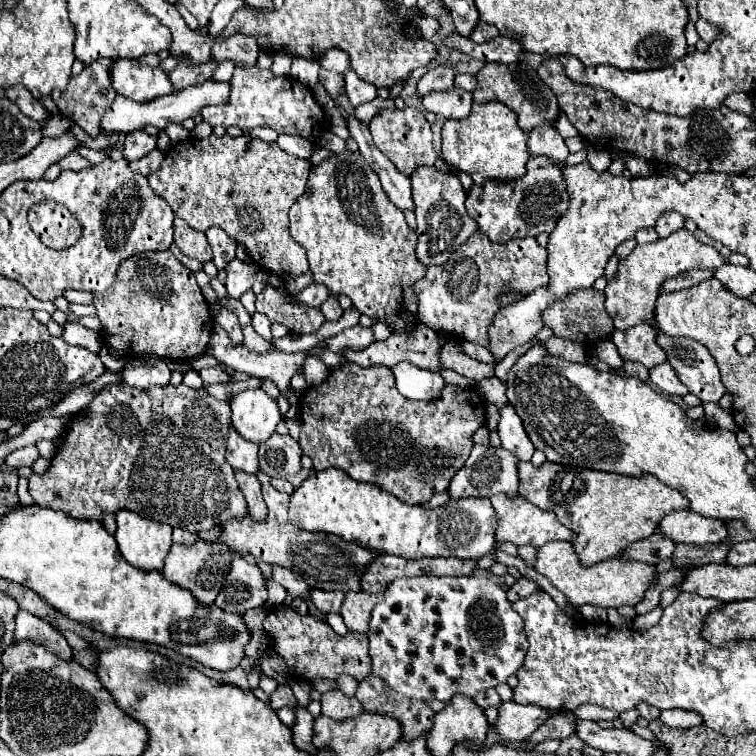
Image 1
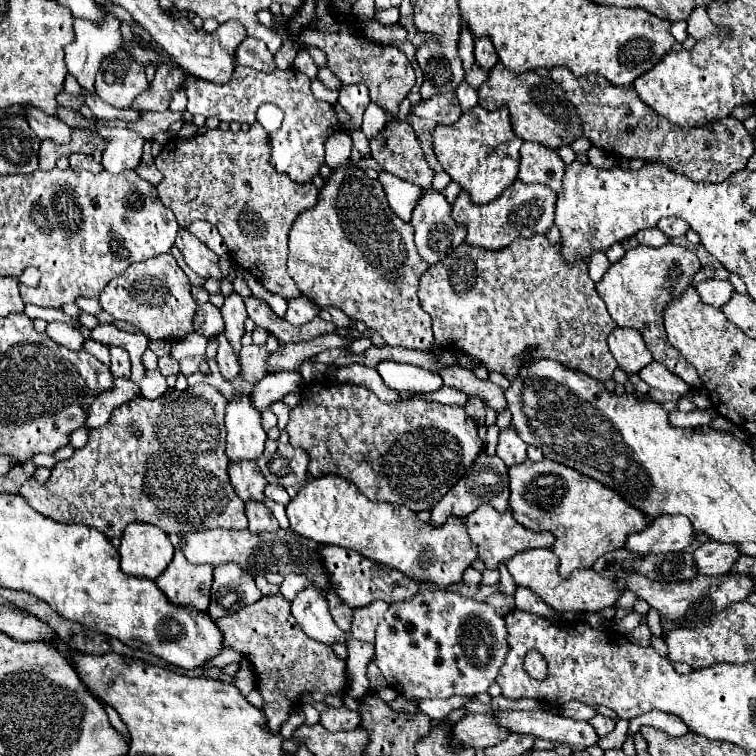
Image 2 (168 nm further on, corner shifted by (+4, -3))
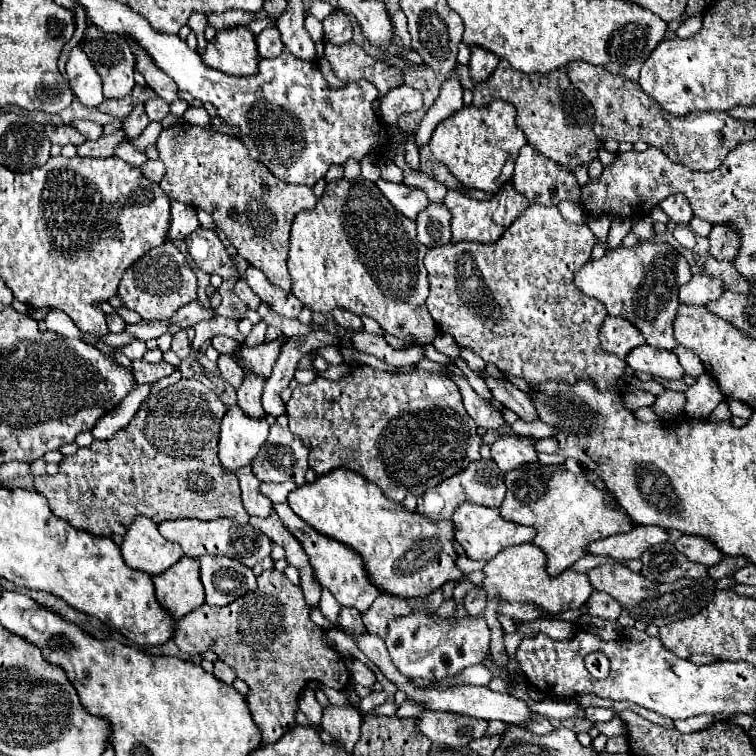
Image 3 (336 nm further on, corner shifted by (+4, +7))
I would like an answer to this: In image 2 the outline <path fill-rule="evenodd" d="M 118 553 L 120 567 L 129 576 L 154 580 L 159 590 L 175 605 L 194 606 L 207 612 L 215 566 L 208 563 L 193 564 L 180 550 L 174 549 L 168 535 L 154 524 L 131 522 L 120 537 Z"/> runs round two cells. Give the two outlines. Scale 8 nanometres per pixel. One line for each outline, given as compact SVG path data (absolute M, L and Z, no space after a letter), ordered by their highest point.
M131 522L120 539L120 567L129 576L155 581L173 559L174 546L154 524Z
M174 549L171 563L156 578L155 584L173 604L194 606L200 612L207 612L214 571L214 565L193 564L180 550Z

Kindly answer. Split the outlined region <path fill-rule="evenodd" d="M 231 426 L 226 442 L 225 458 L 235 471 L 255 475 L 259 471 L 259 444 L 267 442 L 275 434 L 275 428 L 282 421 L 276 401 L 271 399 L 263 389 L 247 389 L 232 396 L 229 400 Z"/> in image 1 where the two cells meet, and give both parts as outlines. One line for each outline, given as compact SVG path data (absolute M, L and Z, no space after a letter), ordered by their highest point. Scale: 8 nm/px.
M247 389L232 396L229 400L231 411L231 426L244 442L260 444L267 442L275 434L275 428L282 421L276 401L271 399L263 389Z
M229 429L225 458L235 471L255 475L259 471L259 444L244 442L235 430Z

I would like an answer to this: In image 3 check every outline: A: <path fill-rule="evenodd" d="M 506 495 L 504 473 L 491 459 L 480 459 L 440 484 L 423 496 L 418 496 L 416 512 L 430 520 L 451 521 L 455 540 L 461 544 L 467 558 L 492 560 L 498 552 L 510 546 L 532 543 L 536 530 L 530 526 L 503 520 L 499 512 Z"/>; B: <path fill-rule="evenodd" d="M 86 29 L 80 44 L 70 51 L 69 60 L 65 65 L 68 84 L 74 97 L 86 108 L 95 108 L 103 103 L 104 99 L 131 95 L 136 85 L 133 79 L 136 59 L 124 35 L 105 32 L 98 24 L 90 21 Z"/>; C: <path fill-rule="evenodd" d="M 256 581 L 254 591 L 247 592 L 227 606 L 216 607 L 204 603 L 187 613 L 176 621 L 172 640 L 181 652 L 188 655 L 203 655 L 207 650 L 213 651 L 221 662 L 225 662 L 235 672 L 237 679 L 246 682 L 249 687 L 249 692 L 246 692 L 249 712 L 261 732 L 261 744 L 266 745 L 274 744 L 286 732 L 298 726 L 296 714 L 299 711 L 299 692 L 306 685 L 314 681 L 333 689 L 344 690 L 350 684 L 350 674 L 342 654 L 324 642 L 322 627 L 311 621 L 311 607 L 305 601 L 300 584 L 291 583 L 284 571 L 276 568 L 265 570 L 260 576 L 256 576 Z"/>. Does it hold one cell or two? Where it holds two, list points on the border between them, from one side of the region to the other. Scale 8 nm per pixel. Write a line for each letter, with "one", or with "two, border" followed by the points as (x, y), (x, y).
A: two, border (498, 509), (466, 501), (450, 515), (451, 520)
B: two, border (79, 44), (100, 78), (101, 93), (104, 98)
C: one

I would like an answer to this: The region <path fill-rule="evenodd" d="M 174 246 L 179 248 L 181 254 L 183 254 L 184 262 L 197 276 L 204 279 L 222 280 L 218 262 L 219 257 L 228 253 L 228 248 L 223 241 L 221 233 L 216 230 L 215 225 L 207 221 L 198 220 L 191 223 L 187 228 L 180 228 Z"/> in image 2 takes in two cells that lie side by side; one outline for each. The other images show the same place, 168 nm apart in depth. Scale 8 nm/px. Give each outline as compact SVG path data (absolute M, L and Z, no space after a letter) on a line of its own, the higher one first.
M195 221L187 227L187 230L197 237L200 242L203 242L207 248L211 249L216 256L221 257L228 253L227 245L225 245L221 233L210 222Z
M180 228L174 246L179 248L183 254L184 262L197 276L204 279L222 280L218 265L220 258L197 237L193 236L187 228Z

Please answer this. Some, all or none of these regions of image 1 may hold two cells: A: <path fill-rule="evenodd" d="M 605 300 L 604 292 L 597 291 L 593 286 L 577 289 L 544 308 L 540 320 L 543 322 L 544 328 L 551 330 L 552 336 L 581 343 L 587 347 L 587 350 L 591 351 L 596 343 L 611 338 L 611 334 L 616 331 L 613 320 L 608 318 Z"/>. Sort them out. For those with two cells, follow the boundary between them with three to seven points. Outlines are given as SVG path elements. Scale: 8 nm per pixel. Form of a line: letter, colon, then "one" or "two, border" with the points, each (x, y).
A: one

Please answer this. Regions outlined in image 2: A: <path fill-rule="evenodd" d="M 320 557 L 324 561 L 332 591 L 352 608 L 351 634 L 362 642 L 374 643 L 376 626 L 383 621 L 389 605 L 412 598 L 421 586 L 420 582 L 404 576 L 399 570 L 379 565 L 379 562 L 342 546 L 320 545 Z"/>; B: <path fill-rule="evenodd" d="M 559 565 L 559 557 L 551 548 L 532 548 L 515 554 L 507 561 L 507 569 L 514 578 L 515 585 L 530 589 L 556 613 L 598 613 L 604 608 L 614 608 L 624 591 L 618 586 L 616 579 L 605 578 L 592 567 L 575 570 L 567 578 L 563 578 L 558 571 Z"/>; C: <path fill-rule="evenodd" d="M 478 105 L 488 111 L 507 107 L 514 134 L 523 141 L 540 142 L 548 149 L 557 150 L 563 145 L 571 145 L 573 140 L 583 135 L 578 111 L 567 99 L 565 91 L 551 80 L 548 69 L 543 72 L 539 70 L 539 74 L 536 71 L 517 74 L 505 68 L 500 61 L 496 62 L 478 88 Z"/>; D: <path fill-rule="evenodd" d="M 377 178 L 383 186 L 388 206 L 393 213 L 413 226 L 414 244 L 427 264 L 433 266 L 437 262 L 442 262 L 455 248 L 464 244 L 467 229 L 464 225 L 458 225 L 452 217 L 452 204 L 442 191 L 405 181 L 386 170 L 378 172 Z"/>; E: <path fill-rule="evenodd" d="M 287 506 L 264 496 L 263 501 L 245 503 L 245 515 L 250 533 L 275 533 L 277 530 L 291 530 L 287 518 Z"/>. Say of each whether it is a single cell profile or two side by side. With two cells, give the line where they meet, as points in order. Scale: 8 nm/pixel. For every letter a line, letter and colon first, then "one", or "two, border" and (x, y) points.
A: two, border (388, 605), (384, 601), (375, 600), (367, 605), (352, 609)
B: one
C: one
D: two, border (422, 187), (421, 195), (411, 212), (410, 221)
E: two, border (263, 501), (272, 515), (280, 528)

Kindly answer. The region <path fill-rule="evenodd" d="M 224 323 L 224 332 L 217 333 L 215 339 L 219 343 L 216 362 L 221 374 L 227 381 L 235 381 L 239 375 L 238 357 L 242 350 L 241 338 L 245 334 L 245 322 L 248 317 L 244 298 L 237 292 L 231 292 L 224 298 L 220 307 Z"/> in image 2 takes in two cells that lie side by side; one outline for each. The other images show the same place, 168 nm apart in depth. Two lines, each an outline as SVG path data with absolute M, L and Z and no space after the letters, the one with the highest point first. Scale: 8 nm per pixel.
M231 292L224 298L224 303L220 307L224 323L224 334L227 335L228 342L231 342L232 349L236 357L239 357L242 350L241 338L245 334L245 322L248 317L244 298L237 292Z
M224 332L217 333L214 337L219 343L216 362L219 364L221 374L227 381L235 381L239 375L239 363L231 342L228 342L227 335Z

